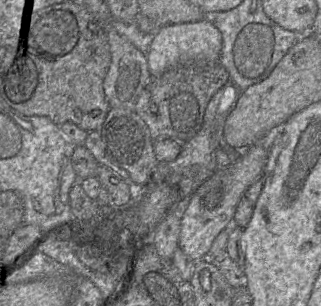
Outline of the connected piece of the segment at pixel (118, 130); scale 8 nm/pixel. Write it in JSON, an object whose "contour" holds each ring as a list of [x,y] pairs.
{"contour":[[[111,107],[99,132],[104,143],[104,151],[111,163],[129,173],[131,184],[147,187],[159,161],[149,128],[135,110]]]}

